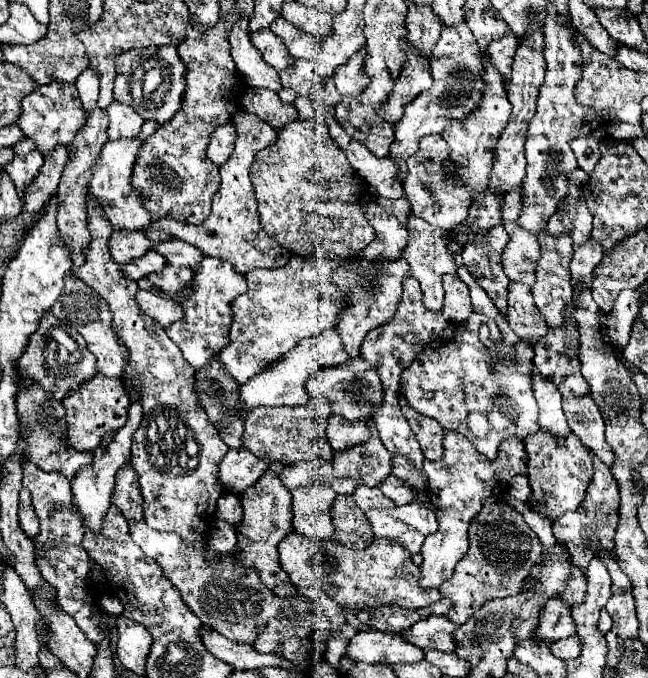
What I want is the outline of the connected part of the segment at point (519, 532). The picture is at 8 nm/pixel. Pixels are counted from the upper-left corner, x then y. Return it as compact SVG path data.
M489 498L483 502L483 510L471 520L469 552L457 562L453 576L437 588L443 598L453 602L453 608L447 612L447 620L463 624L471 614L481 610L487 600L515 596L523 578L533 566L541 566L543 558L543 544L525 524L523 516L509 508L501 498Z

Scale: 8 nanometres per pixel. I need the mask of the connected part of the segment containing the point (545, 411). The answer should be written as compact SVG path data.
M533 372L533 386L535 386L535 398L539 404L539 426L543 432L551 434L557 440L565 440L571 430L567 426L563 408L561 408L561 394L547 382L545 378L539 378L539 374Z

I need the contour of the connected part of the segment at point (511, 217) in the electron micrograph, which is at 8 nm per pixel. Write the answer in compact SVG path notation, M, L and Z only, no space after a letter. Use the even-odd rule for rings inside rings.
M521 188L519 190L509 190L503 196L503 204L501 204L501 222L503 224L515 222L515 218L519 216L519 194L521 194Z

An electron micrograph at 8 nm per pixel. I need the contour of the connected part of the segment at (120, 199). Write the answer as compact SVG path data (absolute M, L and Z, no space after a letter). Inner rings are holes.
M121 138L115 142L107 142L101 150L101 156L95 164L93 170L93 178L89 182L89 194L97 194L101 198L101 204L105 208L107 220L113 224L115 230L141 230L145 226L149 226L151 216L147 214L147 210L143 210L143 206L139 206L139 194L135 194L135 190L131 190L131 166L135 162L135 154L141 150L141 138Z

